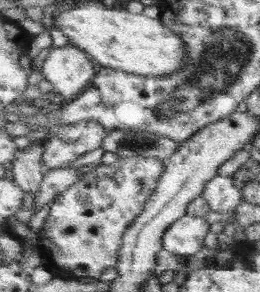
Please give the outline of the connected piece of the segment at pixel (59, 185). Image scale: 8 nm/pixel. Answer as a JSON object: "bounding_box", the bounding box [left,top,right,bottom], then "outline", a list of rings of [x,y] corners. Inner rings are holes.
{"bounding_box":[35,166,84,208],"outline":[[[64,166],[46,170],[45,179],[42,181],[40,190],[35,196],[35,206],[42,208],[50,204],[59,194],[66,192],[73,184],[79,181],[84,173],[78,173],[79,168]]]}

